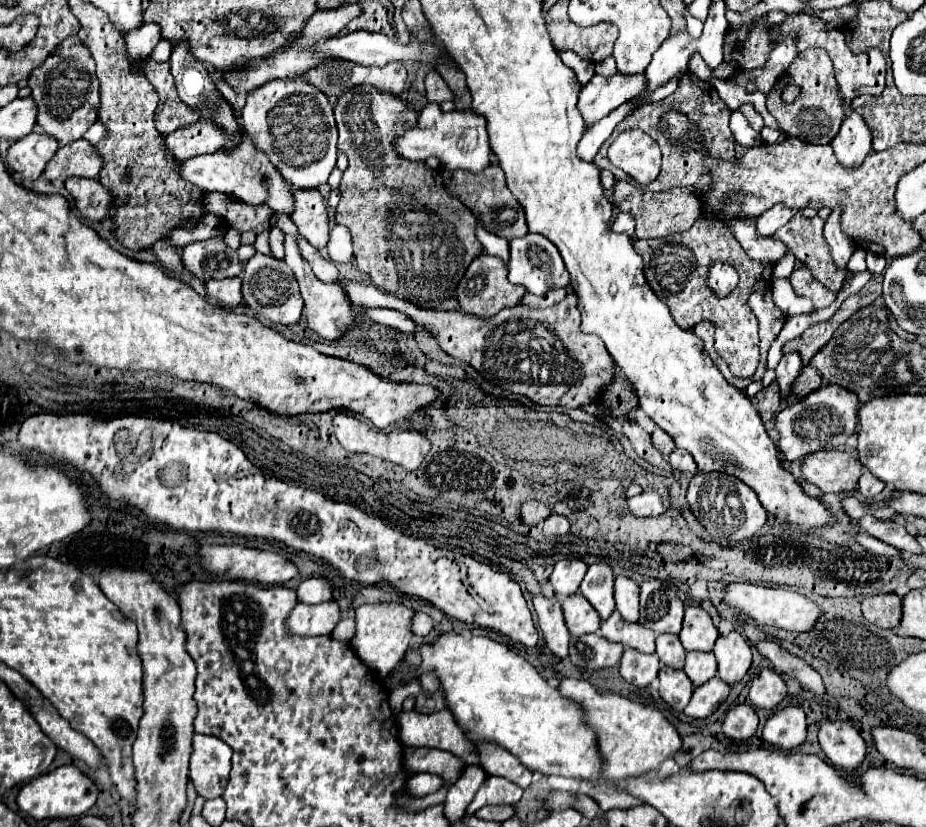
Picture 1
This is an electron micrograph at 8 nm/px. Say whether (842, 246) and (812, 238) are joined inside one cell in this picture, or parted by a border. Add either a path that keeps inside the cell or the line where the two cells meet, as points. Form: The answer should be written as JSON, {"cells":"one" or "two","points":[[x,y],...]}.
{"cells":"two","points":[[825,220],[823,234],[826,238],[826,241],[828,242],[829,250],[831,250],[832,252],[833,262],[842,269],[847,268]]}

